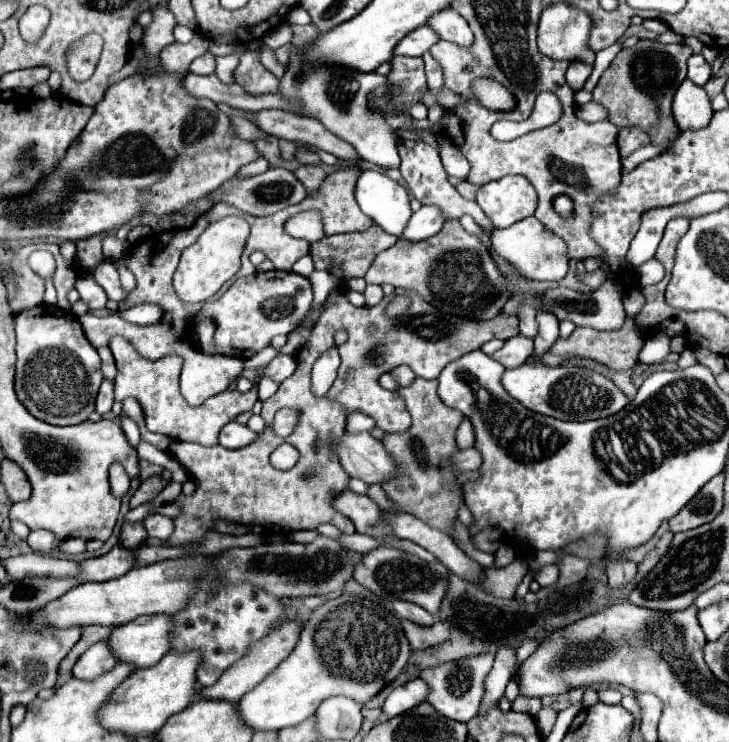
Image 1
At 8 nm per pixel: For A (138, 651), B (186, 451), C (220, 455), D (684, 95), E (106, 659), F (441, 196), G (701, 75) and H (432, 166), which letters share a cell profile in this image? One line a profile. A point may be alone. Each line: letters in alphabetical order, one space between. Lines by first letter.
A
B C
D
E
F H
G

